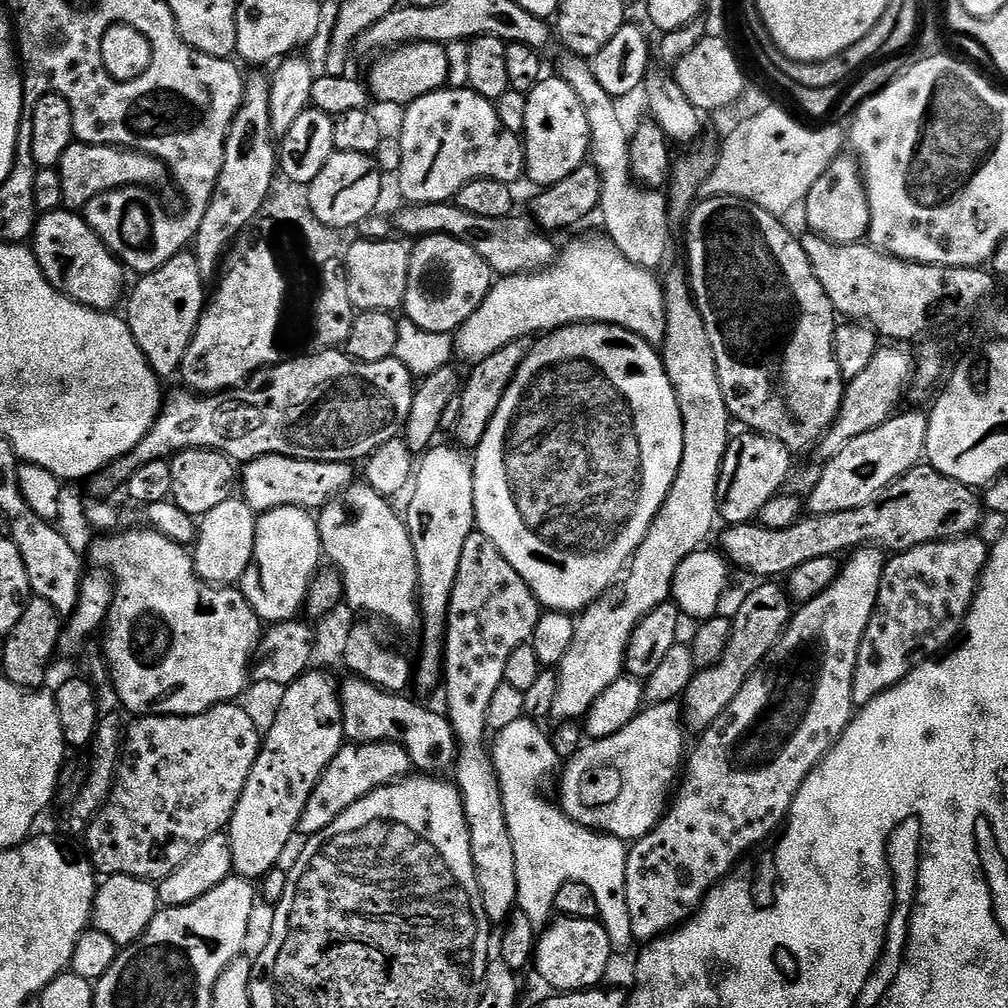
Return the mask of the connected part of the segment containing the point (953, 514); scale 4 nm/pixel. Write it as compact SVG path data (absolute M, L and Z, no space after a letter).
M921 462L906 474L902 474L901 476L899 476L898 479L894 481L890 486L886 486L881 492L879 492L878 494L874 494L874 498L870 498L870 502L866 502L865 504L863 504L862 506L858 506L854 510L838 510L838 514L822 514L821 516L814 516L808 514L805 515L803 518L797 520L795 524L786 526L782 530L770 530L768 527L760 526L756 522L731 525L724 530L726 532L721 536L720 545L718 546L721 550L721 553L725 556L725 559L728 560L728 562L733 567L738 566L744 570L748 570L750 573L756 576L760 576L756 578L761 578L764 580L769 578L786 578L789 573L796 570L798 566L802 566L806 562L814 562L814 558L826 558L827 556L839 557L841 555L840 552L844 552L843 554L848 554L857 548L879 548L885 553L895 554L897 552L905 552L906 550L910 550L914 546L922 546L926 542L938 542L939 540L959 540L961 538L967 538L973 535L973 533L975 533L977 529L979 529L981 519L982 500L981 497L977 495L975 491L973 491L973 489L967 488L964 484L959 484L959 482L956 480L946 478L936 468L932 467L931 464L927 462Z

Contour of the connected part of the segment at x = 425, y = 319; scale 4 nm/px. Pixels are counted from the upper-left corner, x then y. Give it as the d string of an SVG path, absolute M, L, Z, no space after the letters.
M421 236L409 251L403 315L414 326L422 326L422 330L455 333L482 306L493 283L492 268L466 242L449 236Z

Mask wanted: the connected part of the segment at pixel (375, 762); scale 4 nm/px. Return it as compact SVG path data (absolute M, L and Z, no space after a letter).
M345 743L344 747L338 750L338 754L334 754L334 762L330 762L330 766L326 766L322 778L318 778L309 800L306 801L306 810L302 810L300 819L299 835L307 838L326 830L326 826L330 826L330 822L334 822L334 818L338 818L338 814L350 810L350 806L354 806L354 802L366 798L366 794L370 794L374 790L405 779L412 771L410 754L406 754L406 750L399 744Z

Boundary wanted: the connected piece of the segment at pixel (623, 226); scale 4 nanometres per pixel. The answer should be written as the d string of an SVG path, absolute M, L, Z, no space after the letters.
M564 54L558 75L568 83L570 90L574 90L574 94L578 94L578 102L582 102L582 110L586 110L586 122L590 122L590 163L602 178L598 216L604 219L603 231L614 242L614 246L618 246L618 250L630 258L630 262L639 268L657 270L663 266L668 256L668 243L672 240L668 233L669 197L663 191L643 187L632 179L628 149L630 135L622 130L617 119L614 97L598 86L591 63L583 56Z

